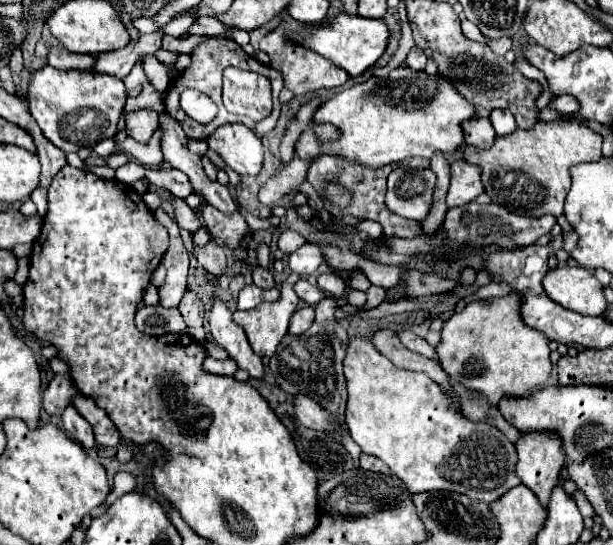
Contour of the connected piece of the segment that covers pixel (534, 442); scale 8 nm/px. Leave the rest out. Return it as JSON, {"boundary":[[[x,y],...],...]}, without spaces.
{"boundary":[[[529,433],[517,441],[517,477],[527,485],[543,507],[549,503],[551,489],[559,483],[559,469],[565,463],[557,435]]]}

